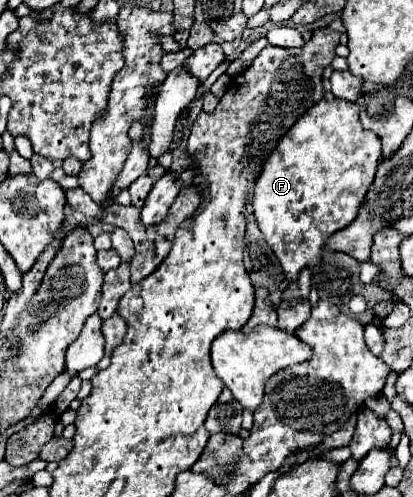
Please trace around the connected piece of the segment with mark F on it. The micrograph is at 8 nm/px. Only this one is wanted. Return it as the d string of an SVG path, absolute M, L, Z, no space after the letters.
M321 99L319 103L315 103L311 111L299 117L295 127L291 127L287 135L279 141L277 149L273 149L273 153L267 157L263 173L259 173L255 181L255 219L273 253L277 255L285 277L289 277L291 281L293 277L299 277L301 269L313 269L319 263L321 251L329 235L347 227L357 217L367 189L375 179L375 171L381 159L381 139L375 133L363 129L359 121L359 111L361 109L357 103L347 103L339 99Z

